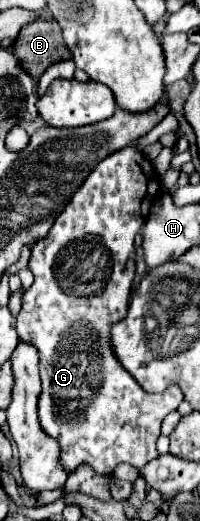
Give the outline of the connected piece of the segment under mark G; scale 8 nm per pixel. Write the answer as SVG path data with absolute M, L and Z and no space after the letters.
M124 147L122 151L116 151L112 153L108 159L104 159L100 165L96 165L96 169L88 175L88 179L84 181L84 185L74 193L74 197L70 199L70 203L64 207L64 211L58 215L58 219L54 221L50 233L38 241L34 247L32 247L32 255L30 255L30 271L34 273L36 281L30 289L26 289L24 293L24 303L22 303L22 311L18 313L16 317L16 329L18 329L18 335L22 341L28 341L32 343L34 347L38 347L40 351L40 377L42 377L42 393L40 393L40 407L38 407L38 413L40 413L40 425L44 427L44 431L58 439L60 445L62 445L62 463L64 467L72 473L80 463L90 463L90 467L100 473L100 475L110 475L114 471L114 467L118 463L130 463L132 467L136 469L142 469L148 461L156 459L158 457L158 451L156 451L156 439L160 437L160 423L162 419L176 411L178 405L184 401L184 393L180 391L180 387L176 387L172 383L172 387L168 387L166 391L162 393L146 393L130 375L128 371L124 371L124 367L118 363L118 359L114 357L112 353L112 347L108 343L108 323L114 323L118 319L122 319L128 311L128 299L130 299L130 291L132 291L132 279L134 279L134 271L136 271L136 251L134 251L134 237L136 233L142 229L148 213L150 213L150 207L152 207L152 201L156 197L156 193L160 191L160 177L156 175L152 163L148 163L148 159L144 157L142 151L134 149L134 147Z

